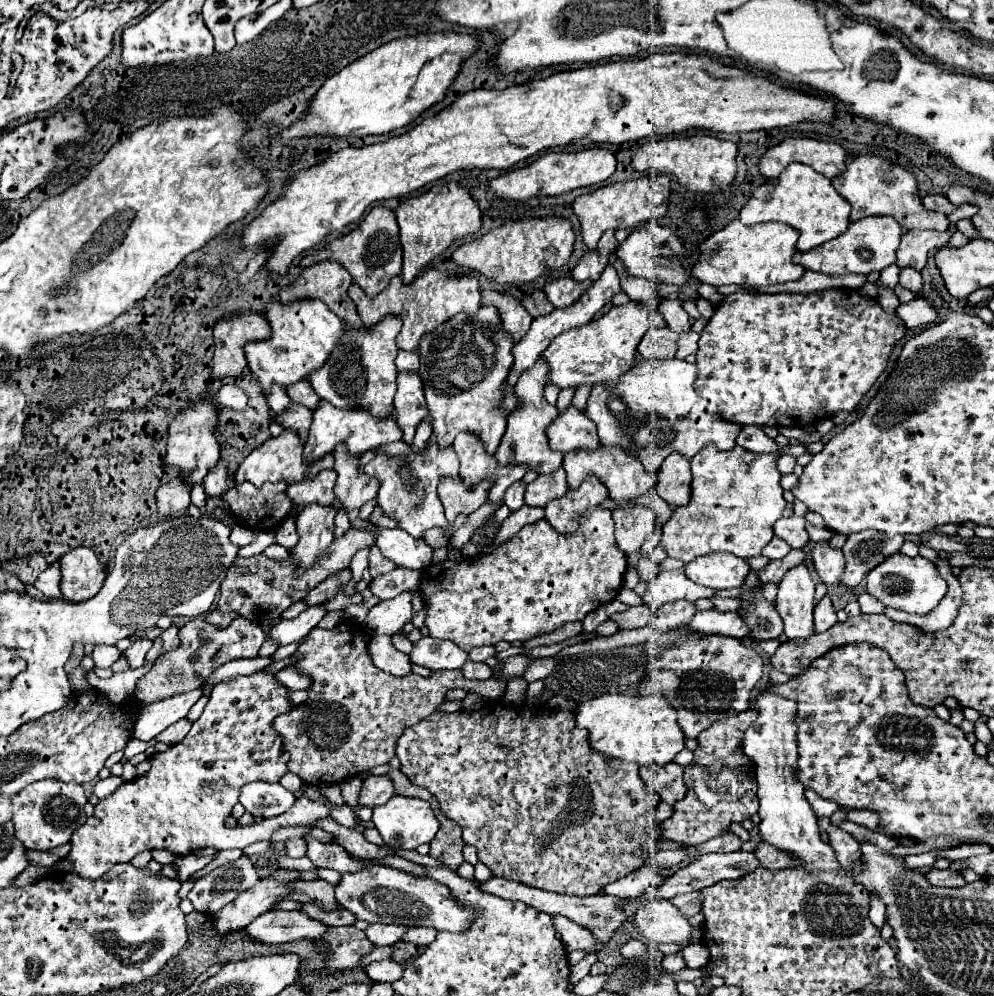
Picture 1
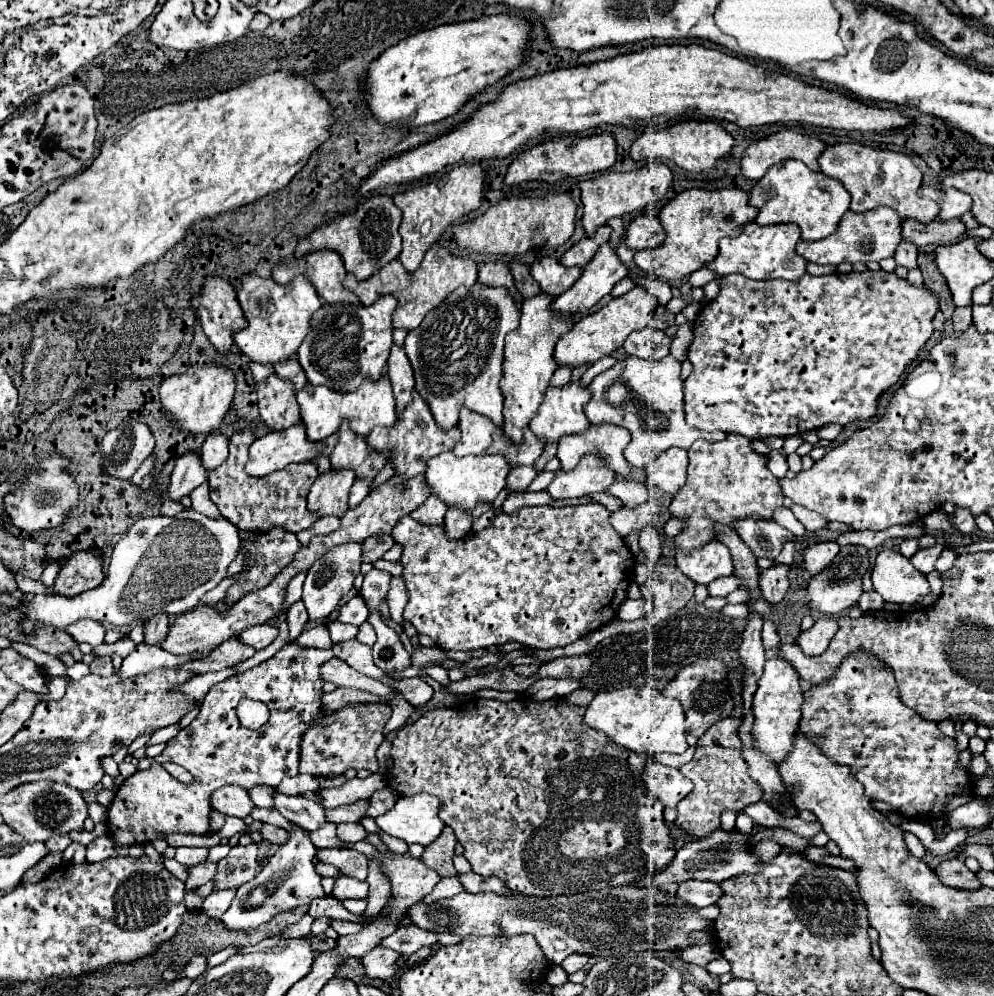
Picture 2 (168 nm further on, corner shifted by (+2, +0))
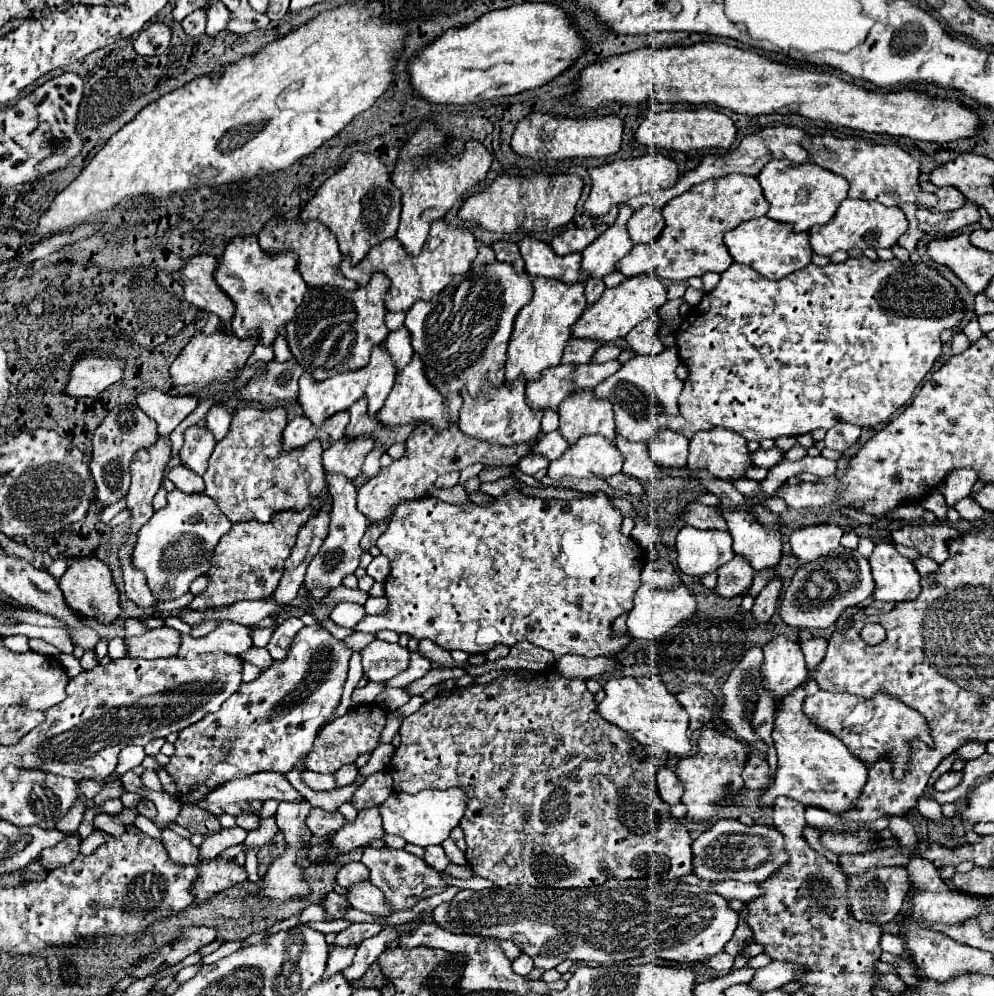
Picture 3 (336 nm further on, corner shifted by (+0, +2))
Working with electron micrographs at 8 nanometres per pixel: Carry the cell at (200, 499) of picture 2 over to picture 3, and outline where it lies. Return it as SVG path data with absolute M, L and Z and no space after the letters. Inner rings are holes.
M173 466L167 474L167 478L175 484L175 488L183 492L203 492L205 484L199 474L193 474L193 470L187 470L185 466Z

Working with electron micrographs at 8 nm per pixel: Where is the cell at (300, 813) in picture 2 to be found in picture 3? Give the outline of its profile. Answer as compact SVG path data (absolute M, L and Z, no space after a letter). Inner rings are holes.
M261 772L249 778L237 778L233 782L225 782L207 794L207 800L215 806L239 804L243 806L249 800L277 800L277 802L299 802L303 796L289 784L289 780L281 774Z

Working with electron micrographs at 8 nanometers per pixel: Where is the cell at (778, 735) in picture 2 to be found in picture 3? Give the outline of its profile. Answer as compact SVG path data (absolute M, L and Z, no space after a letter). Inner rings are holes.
M775 636L763 646L763 652L763 686L765 690L771 690L773 700L779 702L807 678L803 652L799 648L799 642L785 636Z

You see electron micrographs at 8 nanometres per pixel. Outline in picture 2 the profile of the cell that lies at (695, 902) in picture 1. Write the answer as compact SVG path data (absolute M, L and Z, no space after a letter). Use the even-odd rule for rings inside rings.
M693 880L693 882L679 884L677 896L683 902L689 902L693 908L703 908L703 906L715 904L715 900L721 896L721 888L719 888L719 884Z

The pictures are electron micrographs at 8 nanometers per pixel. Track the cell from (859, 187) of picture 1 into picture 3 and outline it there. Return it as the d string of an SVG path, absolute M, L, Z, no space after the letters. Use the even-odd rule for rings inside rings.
M807 136L801 144L809 160L825 170L831 170L849 182L849 198L861 200L877 200L885 206L899 206L899 204L916 204L924 208L937 205L937 196L919 188L919 162L901 150L897 144L887 146L867 143L861 137L836 138L835 136Z

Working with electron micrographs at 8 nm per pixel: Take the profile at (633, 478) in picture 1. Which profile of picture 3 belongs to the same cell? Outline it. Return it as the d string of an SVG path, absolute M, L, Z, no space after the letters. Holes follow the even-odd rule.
M579 390L559 406L559 430L575 444L585 434L603 434L615 440L615 414L609 400L595 398L593 390Z

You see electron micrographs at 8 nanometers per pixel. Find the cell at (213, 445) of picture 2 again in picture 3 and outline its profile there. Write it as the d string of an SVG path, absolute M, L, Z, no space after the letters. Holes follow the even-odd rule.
M213 404L213 406L209 408L209 412L207 412L205 422L207 422L207 428L213 432L215 440L221 440L221 438L225 438L227 430L229 430L231 414L225 410L225 406Z

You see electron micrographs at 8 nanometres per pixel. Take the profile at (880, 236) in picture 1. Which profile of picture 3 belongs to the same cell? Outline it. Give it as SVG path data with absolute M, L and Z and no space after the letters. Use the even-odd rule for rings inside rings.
M845 198L841 202L841 206L837 208L833 222L827 222L825 226L813 226L813 230L809 230L809 234L811 234L813 252L831 256L837 250L851 250L851 248L859 248L859 250L891 248L905 230L907 230L907 218L901 208L897 208L897 206L887 208L879 202Z

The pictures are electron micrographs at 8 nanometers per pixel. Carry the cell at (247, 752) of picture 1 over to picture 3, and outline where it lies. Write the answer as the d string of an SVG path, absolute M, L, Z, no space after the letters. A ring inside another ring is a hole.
M303 626L287 660L273 662L255 682L241 684L219 712L183 730L175 742L175 756L165 766L179 788L179 800L197 802L215 786L261 770L287 774L301 754L309 752L317 730L335 712L347 678L351 648L323 626Z

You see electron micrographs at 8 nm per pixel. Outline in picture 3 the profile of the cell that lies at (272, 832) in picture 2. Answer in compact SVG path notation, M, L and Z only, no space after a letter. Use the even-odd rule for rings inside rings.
M243 810L239 816L235 816L235 822L237 822L237 826L241 826L245 830L257 830L257 826L259 826L259 818L247 810Z

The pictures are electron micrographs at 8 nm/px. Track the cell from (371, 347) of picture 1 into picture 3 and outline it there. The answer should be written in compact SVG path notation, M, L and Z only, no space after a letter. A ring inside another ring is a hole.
M375 272L367 286L357 290L341 290L337 286L313 286L305 294L305 302L297 308L297 314L289 326L285 326L287 344L293 358L313 374L315 380L331 378L339 372L359 370L367 366L371 348L381 344L389 330L385 326L383 296L389 290L389 278Z

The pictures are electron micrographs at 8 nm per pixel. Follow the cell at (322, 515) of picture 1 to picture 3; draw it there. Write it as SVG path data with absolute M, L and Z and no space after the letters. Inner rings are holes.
M341 438L333 442L323 452L323 468L325 472L339 472L347 478L355 480L361 472L365 456L375 448L373 438Z

